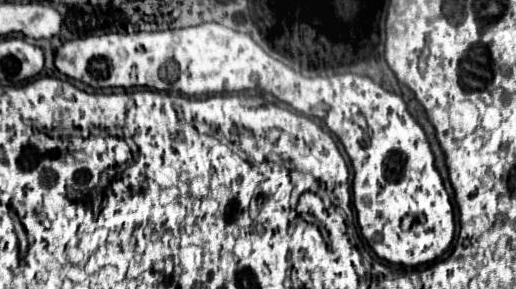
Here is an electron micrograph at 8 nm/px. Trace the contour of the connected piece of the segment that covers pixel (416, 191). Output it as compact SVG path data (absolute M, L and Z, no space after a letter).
M205 22L199 26L189 26L179 30L108 32L101 36L69 40L61 44L61 48L55 52L55 66L61 74L73 80L81 80L91 88L153 88L165 92L183 92L187 96L241 92L253 88L271 92L277 100L289 104L297 112L305 116L321 118L343 144L347 156L351 158L351 166L355 170L352 195L353 206L357 210L357 222L361 226L361 234L369 242L377 257L391 264L403 264L403 266L424 264L425 269L425 262L439 258L451 246L451 242L453 248L457 241L460 230L459 213L448 170L445 174L447 176L445 182L445 178L439 176L441 170L438 170L439 172L435 170L437 158L433 158L427 136L419 126L419 122L409 114L403 98L395 92L381 88L367 76L333 74L333 76L307 78L291 70L283 62L271 58L259 44L253 42L251 36L235 32L217 22Z

